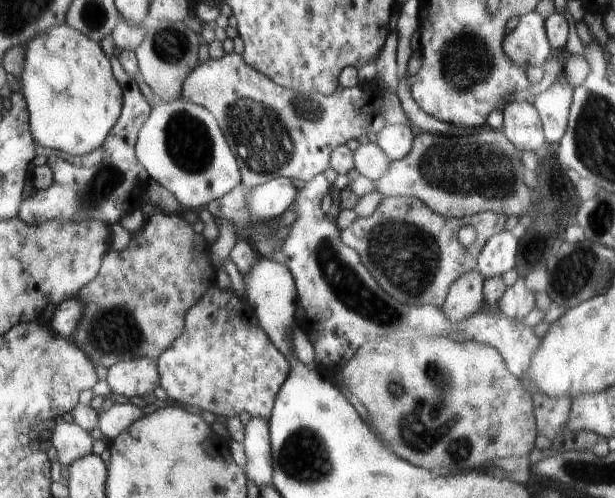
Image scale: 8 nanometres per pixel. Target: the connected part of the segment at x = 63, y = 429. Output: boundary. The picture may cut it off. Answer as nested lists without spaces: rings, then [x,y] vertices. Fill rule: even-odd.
[[[61,419],[55,422],[47,431],[47,435],[53,440],[59,461],[65,467],[92,452],[94,439],[89,431],[84,430],[73,421]]]

